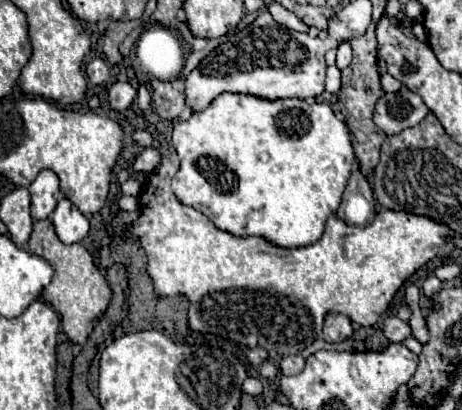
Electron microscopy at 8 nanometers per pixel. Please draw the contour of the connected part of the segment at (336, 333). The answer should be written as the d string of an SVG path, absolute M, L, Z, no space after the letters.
M328 314L324 324L324 338L328 342L342 342L352 336L352 322L344 314Z

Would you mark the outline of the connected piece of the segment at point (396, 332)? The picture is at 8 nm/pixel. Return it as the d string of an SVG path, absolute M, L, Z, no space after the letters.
M390 316L386 318L384 322L384 336L390 340L390 342L402 342L406 338L412 336L412 328L408 322L396 318L396 316Z

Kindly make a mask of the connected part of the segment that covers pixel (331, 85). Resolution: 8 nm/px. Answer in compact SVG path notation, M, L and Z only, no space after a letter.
M330 66L328 68L328 74L326 74L326 90L336 94L340 90L340 70L336 66Z

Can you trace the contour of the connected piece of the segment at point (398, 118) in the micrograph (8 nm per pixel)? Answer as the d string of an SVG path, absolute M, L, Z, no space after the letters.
M402 88L396 94L384 94L374 108L374 124L386 134L386 136L394 136L404 132L406 128L414 128L416 124L420 124L420 120L424 120L424 116L428 114L428 108L424 104L424 100Z

